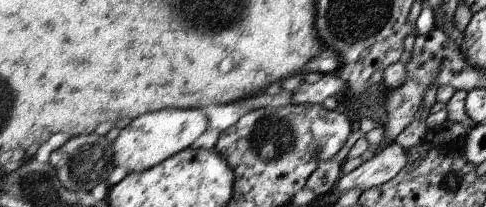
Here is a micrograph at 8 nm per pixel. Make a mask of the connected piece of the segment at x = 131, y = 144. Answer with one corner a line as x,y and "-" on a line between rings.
162,109
156,113
146,113
124,127
118,138
113,141
115,167
126,167
129,173
151,169
176,153
190,148
190,145
206,132
207,122
204,109

